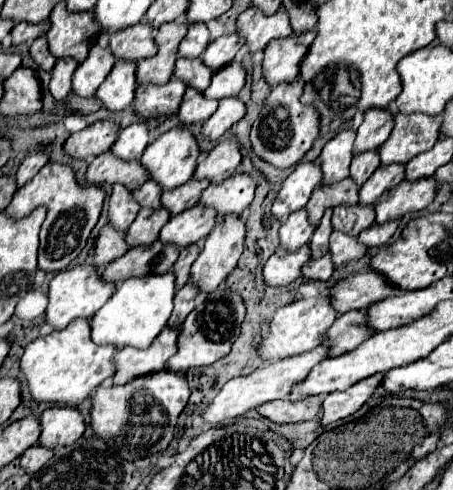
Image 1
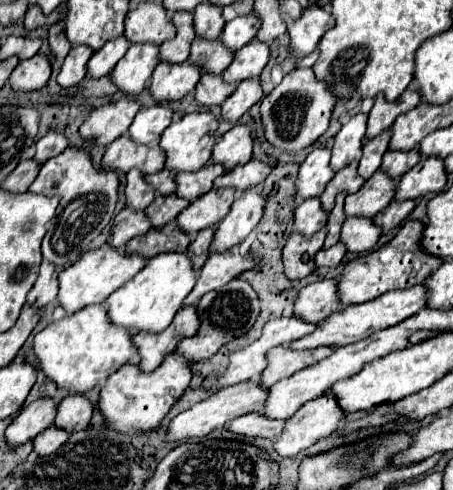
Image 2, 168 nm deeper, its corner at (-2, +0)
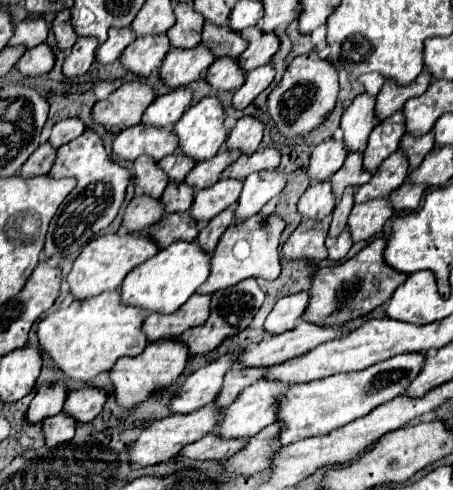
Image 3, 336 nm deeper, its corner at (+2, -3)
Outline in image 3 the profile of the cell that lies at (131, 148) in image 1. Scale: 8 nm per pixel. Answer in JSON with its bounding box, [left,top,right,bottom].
[142,88,192,126]

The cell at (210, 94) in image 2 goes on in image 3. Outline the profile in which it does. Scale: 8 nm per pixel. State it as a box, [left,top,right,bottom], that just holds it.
[206,56,246,90]

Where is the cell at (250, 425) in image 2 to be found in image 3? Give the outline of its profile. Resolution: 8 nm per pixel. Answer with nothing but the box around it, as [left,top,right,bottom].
[176,434,246,460]

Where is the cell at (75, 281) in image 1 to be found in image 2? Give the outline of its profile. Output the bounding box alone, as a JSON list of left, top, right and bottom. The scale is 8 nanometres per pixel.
[58,243,146,315]

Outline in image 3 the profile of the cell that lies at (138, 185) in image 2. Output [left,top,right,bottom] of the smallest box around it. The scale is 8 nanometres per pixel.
[134,156,168,198]

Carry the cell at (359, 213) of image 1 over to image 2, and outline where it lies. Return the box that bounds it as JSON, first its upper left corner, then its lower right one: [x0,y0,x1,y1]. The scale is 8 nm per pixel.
[344,171,394,217]

